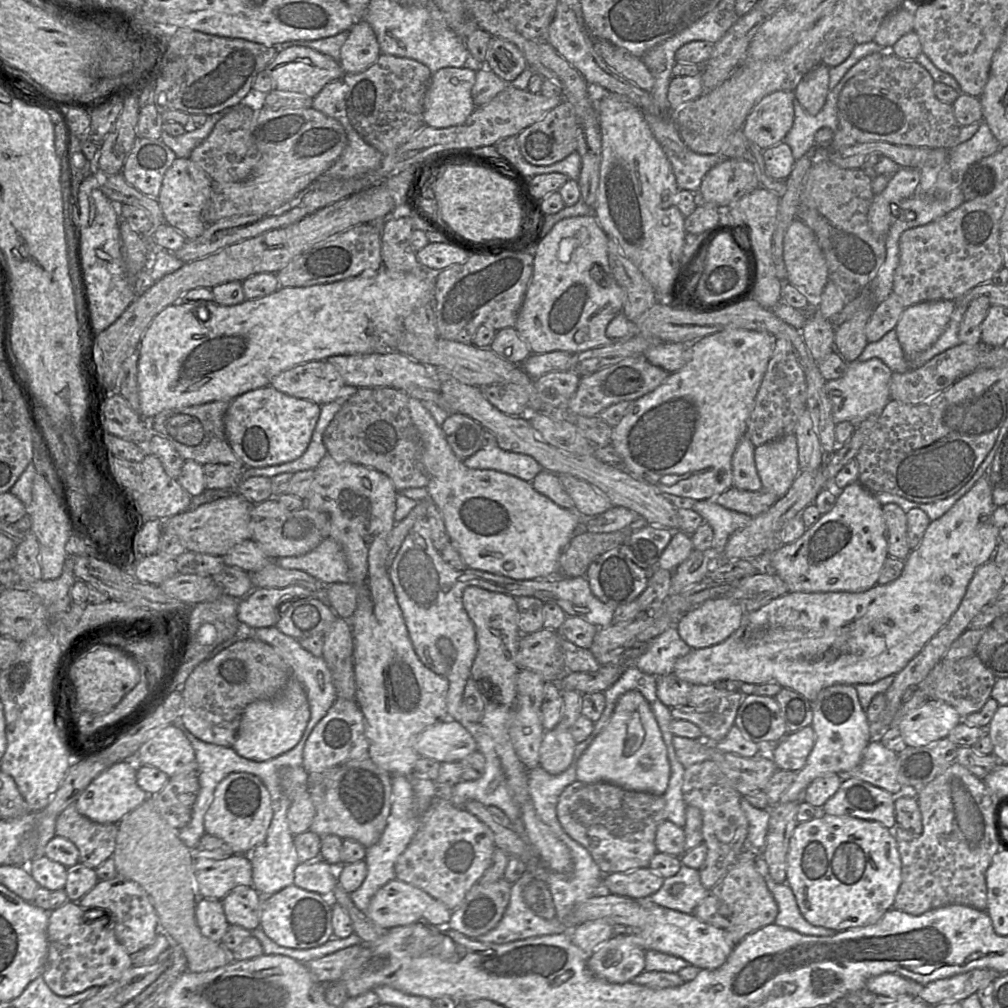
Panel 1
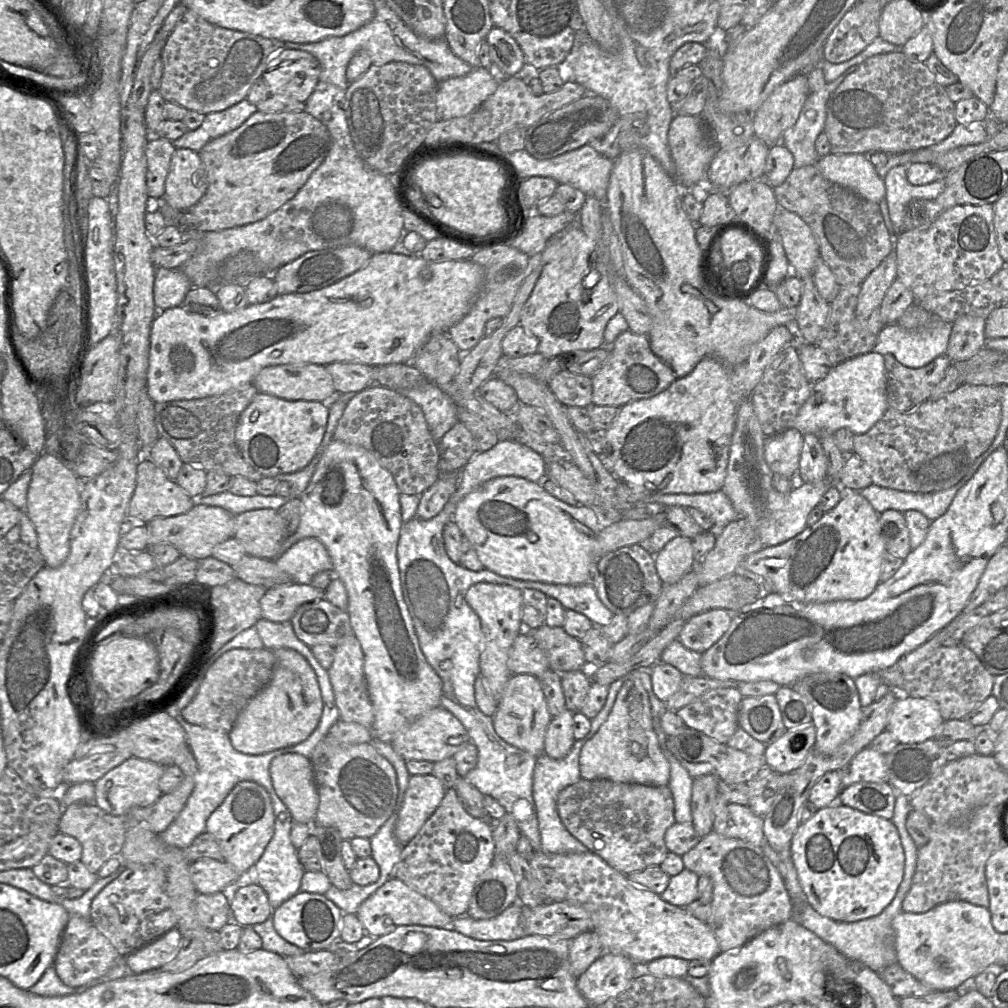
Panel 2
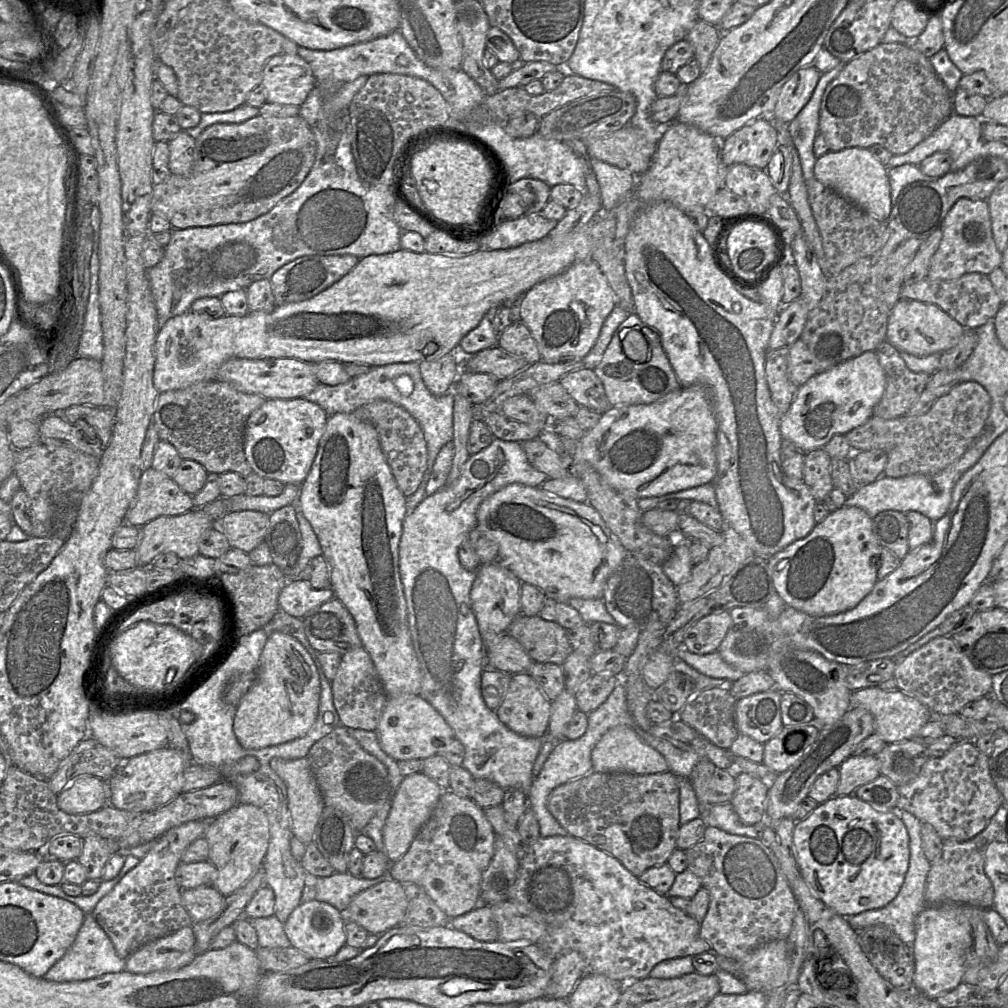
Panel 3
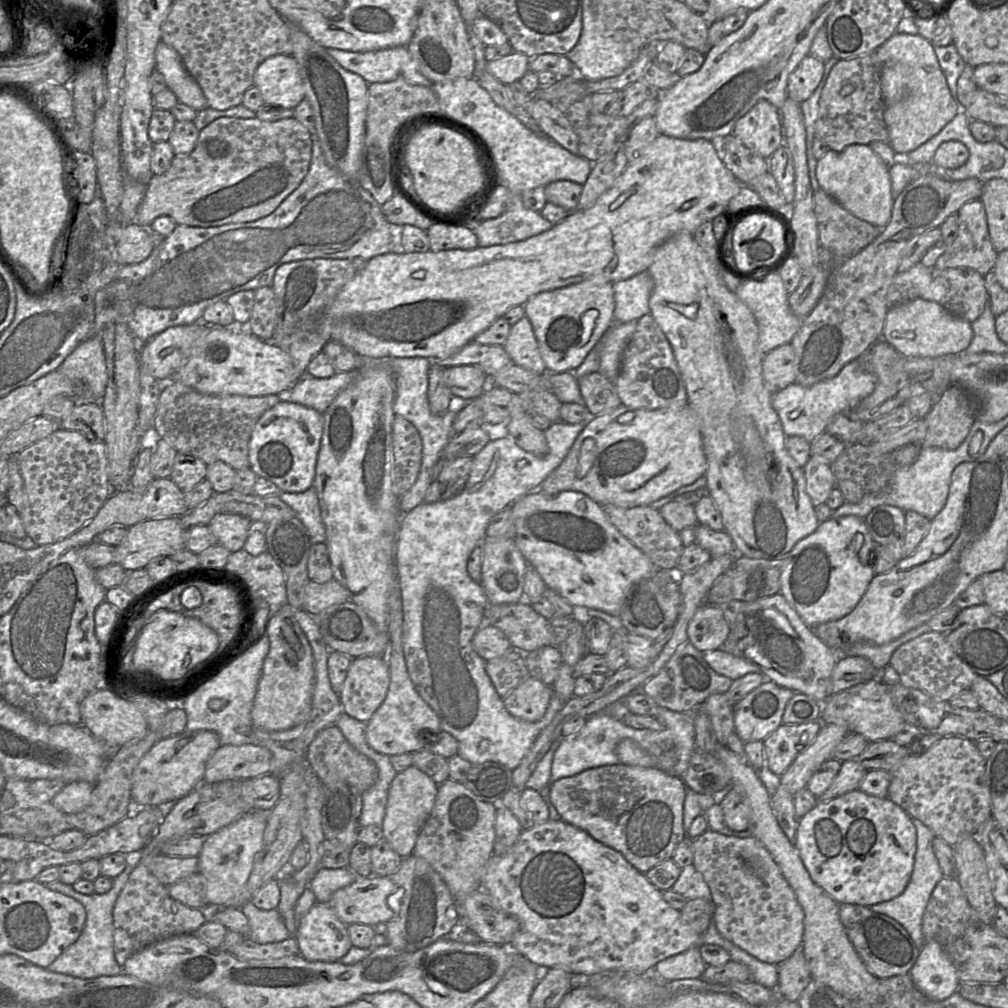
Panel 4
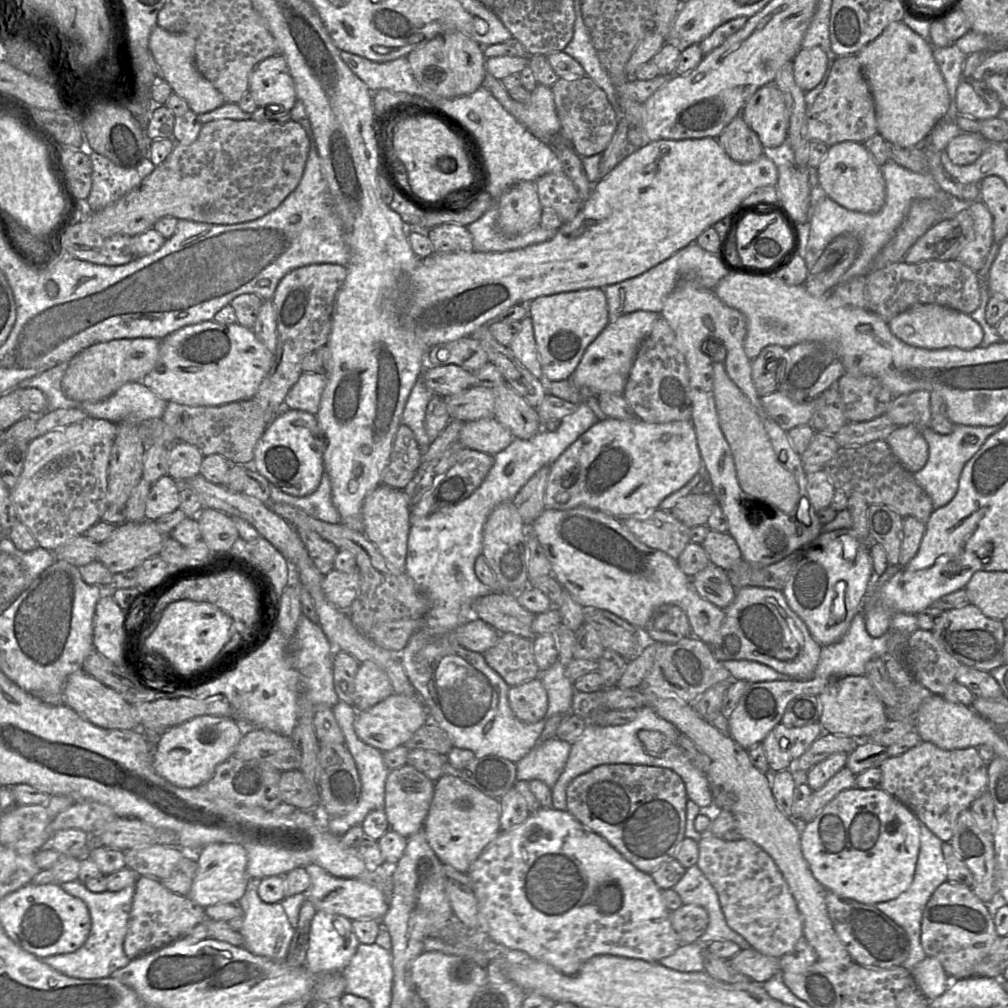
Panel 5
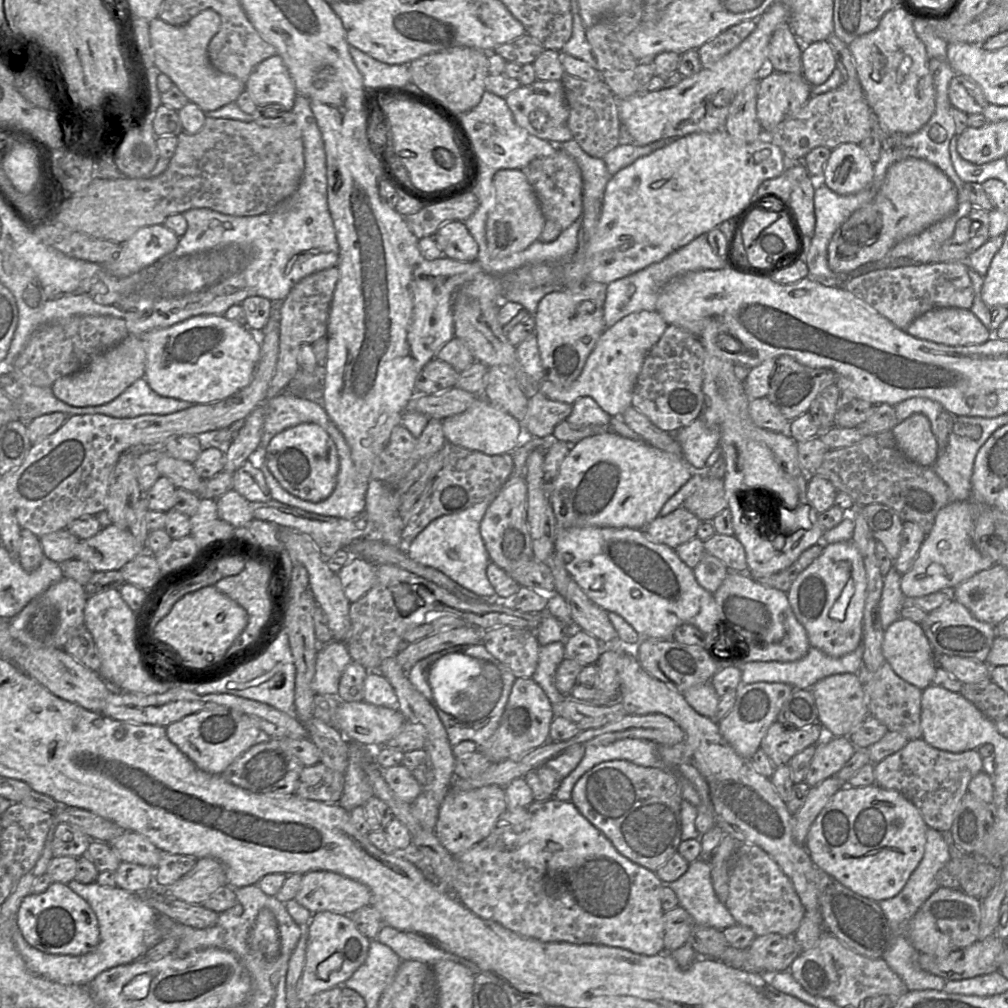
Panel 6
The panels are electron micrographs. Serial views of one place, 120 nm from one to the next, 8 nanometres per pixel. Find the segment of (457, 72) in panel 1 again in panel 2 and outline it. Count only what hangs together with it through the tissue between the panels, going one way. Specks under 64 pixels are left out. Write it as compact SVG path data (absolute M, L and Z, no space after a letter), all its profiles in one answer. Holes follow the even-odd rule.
M473 68L468 74L452 77L438 83L436 93L436 112L439 120L449 120L473 112L498 88L499 83L486 68Z

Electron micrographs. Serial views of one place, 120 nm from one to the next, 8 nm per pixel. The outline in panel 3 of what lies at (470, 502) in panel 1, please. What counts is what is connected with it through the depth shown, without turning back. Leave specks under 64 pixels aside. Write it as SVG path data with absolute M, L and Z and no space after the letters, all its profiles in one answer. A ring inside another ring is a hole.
M519 483L505 486L486 498L477 511L477 525L481 527L488 536L498 544L498 556L496 562L511 571L522 583L529 583L540 588L547 598L557 602L567 602L571 598L602 599L606 582L611 574L618 568L628 552L624 549L619 540L614 536L600 513L589 503L579 503L556 495L546 493L541 487L531 487Z

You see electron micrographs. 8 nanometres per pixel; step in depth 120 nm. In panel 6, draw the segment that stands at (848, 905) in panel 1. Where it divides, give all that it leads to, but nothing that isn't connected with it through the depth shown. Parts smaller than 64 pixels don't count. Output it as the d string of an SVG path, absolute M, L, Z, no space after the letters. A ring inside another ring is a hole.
M876 784L858 788L844 786L818 814L809 828L804 846L817 868L854 893L880 902L899 894L919 865L925 851L928 828L914 804L899 792L884 789Z

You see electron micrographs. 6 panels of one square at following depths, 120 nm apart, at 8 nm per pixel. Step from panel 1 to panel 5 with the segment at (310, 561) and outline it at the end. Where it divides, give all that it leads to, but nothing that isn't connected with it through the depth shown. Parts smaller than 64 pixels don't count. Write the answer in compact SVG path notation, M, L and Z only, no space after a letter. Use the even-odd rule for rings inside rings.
M324 473L319 487L310 495L297 497L283 492L279 487L269 482L270 500L276 503L286 503L301 508L308 515L331 524L341 523L341 517L333 504L329 476Z

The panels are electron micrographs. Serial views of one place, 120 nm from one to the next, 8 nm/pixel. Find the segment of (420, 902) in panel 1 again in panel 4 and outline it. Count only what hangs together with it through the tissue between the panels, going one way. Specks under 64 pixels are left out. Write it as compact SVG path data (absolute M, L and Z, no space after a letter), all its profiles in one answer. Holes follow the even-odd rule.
M386 876L358 877L349 886L337 890L329 906L346 925L377 926L395 916L391 900L398 886Z

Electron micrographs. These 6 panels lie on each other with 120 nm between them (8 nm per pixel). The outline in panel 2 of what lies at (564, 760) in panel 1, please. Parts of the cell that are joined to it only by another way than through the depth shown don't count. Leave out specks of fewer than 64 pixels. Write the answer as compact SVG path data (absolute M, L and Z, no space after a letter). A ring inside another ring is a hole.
M565 708L558 716L551 719L545 734L544 754L552 759L563 759L568 755L576 741L573 717L574 713Z

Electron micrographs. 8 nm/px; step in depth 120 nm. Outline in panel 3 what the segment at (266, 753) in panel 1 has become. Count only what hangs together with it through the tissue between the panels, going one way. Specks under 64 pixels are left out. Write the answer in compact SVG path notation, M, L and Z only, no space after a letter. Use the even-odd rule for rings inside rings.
M270 632L260 655L256 678L236 708L233 731L244 749L261 749L304 736L319 710L321 685L317 667L296 638Z

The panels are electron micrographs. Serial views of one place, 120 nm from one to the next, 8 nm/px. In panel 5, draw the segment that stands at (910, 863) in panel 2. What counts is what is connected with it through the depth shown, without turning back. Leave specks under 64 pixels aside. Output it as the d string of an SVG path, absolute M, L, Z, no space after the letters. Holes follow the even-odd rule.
M923 823L920 824L920 850L916 863L914 878L909 888L897 898L876 904L876 908L899 925L907 934L910 943L909 956L902 967L908 971L912 969L927 956L921 942L921 921L923 911L935 890L944 882L948 881L947 866L943 857L942 842Z

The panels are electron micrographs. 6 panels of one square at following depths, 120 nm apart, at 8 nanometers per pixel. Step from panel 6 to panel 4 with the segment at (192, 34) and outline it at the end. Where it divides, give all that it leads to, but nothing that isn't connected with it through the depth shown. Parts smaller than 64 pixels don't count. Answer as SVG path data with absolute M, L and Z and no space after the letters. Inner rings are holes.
M161 40L155 49L155 69L164 77L166 87L192 109L208 108L207 100L195 79L188 73L178 52Z

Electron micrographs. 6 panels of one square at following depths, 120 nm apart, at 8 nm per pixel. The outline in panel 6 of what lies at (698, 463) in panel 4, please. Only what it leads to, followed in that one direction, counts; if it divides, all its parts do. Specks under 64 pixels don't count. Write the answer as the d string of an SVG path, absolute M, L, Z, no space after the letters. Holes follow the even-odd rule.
M613 430L586 437L571 446L563 459L550 494L559 528L611 527L644 529L667 502L694 474L682 454L656 448L644 440L632 440Z

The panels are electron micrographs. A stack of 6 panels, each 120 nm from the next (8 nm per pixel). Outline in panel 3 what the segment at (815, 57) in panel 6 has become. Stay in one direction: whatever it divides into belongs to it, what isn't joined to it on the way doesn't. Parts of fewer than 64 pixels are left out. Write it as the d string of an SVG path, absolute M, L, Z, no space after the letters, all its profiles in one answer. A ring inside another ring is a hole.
M813 66L796 71L781 87L772 121L775 124L788 124L808 103L819 81L821 73Z

